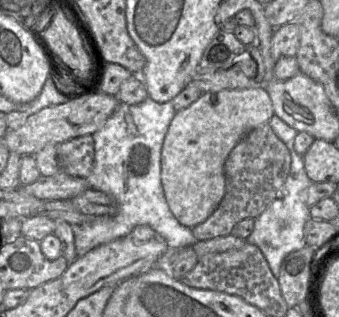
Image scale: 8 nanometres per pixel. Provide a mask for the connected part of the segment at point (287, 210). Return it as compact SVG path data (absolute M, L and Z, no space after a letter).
M275 114L269 120L269 124L273 132L288 148L291 156L291 168L278 196L255 218L254 230L246 240L247 243L253 244L261 250L271 272L277 278L283 259L289 253L302 249L307 245L305 224L311 218L310 207L307 205L307 190L312 181L306 173L303 155L298 154L294 148L294 141L298 131Z

